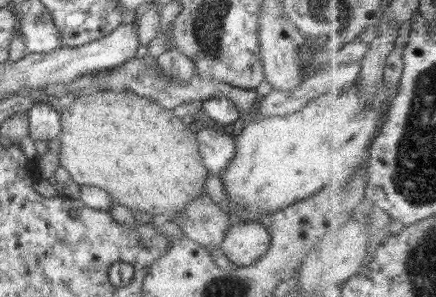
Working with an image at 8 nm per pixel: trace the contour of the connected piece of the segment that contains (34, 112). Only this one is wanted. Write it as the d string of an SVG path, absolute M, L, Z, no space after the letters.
M38 101L28 110L28 130L30 139L44 140L45 142L56 141L59 133L59 114L48 103Z

